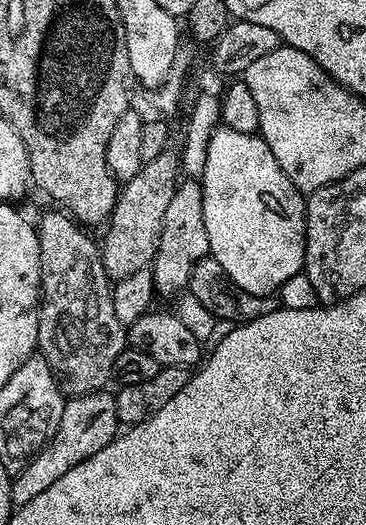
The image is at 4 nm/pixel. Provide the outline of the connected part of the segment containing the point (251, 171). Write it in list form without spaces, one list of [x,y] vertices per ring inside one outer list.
[[[223,125],[216,128],[206,149],[206,167],[198,182],[202,189],[202,213],[206,221],[206,237],[210,237],[208,255],[222,265],[233,288],[248,295],[279,292],[290,277],[301,274],[304,265],[305,196],[282,173],[270,145],[259,134],[238,133]]]

